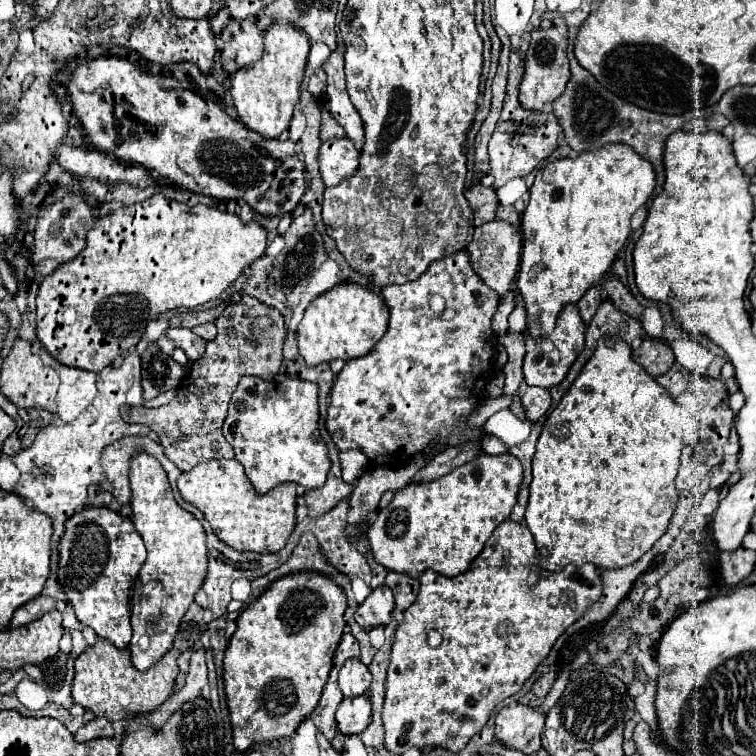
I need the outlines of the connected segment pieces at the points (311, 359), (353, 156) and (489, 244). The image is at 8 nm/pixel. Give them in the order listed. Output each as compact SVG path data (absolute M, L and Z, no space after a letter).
M339 284L317 296L305 310L297 326L297 348L307 366L317 366L331 360L351 360L365 356L381 340L387 330L389 310L381 296L359 284Z
M333 138L319 148L319 166L325 186L339 184L345 176L351 176L359 164L359 150L349 138Z
M491 220L489 224L475 228L473 242L467 246L473 270L499 296L503 296L505 292L511 290L511 284L513 284L517 268L519 268L519 260L521 260L521 246L523 246L521 230L515 228L513 224L509 224L507 220Z

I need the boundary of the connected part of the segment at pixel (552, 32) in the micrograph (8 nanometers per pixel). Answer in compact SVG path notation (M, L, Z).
M563 22L553 24L549 30L537 28L531 32L531 44L525 58L525 74L519 86L519 104L525 110L541 112L549 102L559 98L569 82L567 60L567 26Z

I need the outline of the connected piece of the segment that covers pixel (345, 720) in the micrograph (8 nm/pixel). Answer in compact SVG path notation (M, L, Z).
M367 696L343 698L335 712L337 730L345 736L361 734L369 726L369 720L371 720L371 704Z

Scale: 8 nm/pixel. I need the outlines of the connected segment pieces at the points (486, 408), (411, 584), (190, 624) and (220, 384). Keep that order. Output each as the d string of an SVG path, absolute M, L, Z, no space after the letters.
M513 396L487 398L485 404L469 418L469 422L471 422L473 426L481 426L481 424L485 424L485 420L487 420L491 414L495 414L495 412L499 412L499 410L507 410L507 408L511 406L511 402L513 402Z
M387 572L385 586L389 586L393 590L395 608L399 608L403 612L415 602L415 598L419 594L419 580L413 580L411 576L401 576L397 572Z
M193 604L187 616L181 620L181 628L173 642L173 648L153 668L145 672L137 672L133 668L131 654L127 652L127 648L119 650L107 640L99 638L95 646L87 648L75 660L75 678L73 678L73 688L71 688L71 696L75 704L93 712L97 718L107 718L111 722L123 720L129 716L137 716L137 714L147 714L147 712L153 712L153 708L159 708L173 692L175 678L179 674L179 668L177 668L179 654L193 648L195 640L199 640L201 634L207 630L203 614L205 610Z
M241 294L237 304L229 304L215 320L217 336L207 342L205 354L193 362L191 372L181 380L177 396L161 408L121 408L125 422L149 426L165 448L165 456L181 470L191 470L199 460L233 458L231 444L223 438L221 426L227 418L227 406L243 376L273 380L281 366L285 342L285 324L279 310L261 304L257 298Z

